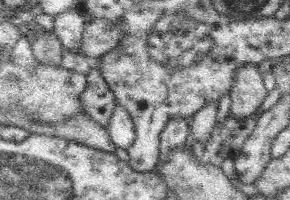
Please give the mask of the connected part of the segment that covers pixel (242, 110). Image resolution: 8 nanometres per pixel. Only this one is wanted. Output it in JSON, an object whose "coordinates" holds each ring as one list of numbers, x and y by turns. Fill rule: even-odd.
{"coordinates":[[243,65,235,69,232,79,233,84,227,94,230,98,229,115,240,119,254,114,267,93,257,65]]}

